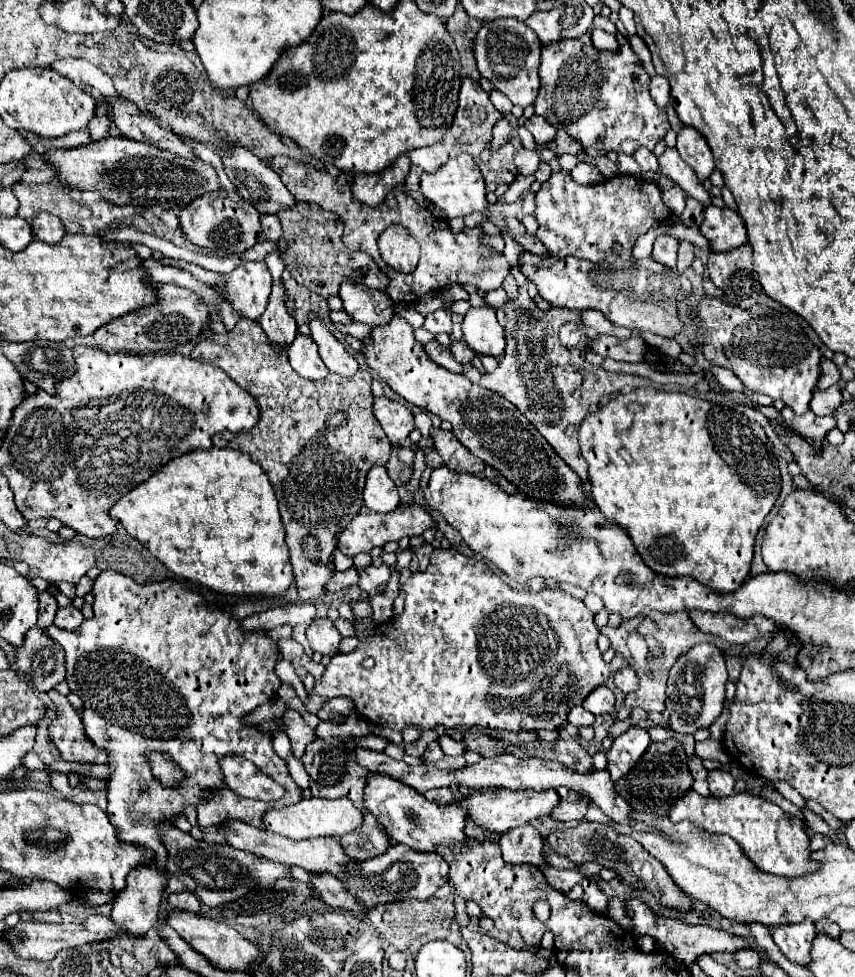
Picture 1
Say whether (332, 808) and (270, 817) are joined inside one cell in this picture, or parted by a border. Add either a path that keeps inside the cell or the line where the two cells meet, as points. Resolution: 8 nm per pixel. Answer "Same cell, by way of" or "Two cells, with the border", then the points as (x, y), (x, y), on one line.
Same cell, by way of (289, 814)

